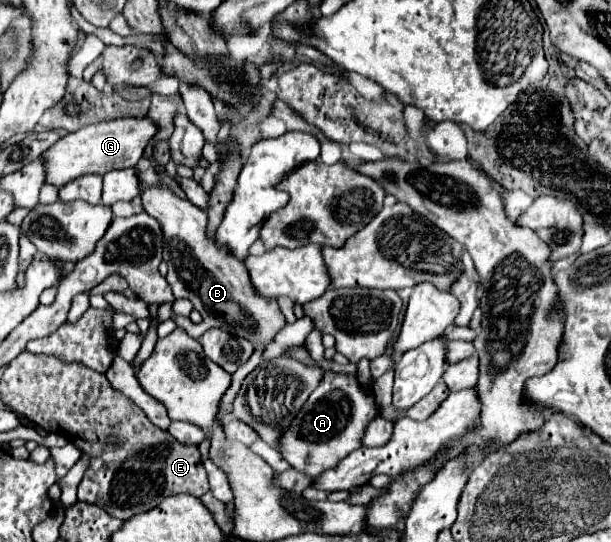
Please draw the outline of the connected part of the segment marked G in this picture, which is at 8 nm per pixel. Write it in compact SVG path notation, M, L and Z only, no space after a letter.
M121 117L111 121L101 121L89 127L83 127L75 133L67 133L63 139L59 139L51 149L43 153L45 157L45 169L47 169L47 183L53 183L57 187L63 187L65 183L73 181L75 177L97 173L105 175L113 169L125 169L135 167L139 159L143 157L147 145L157 135L159 127L149 117Z

